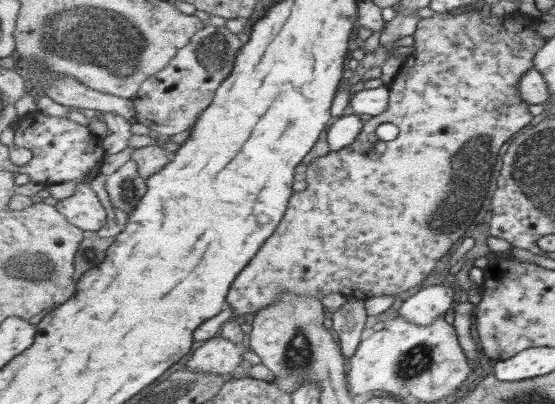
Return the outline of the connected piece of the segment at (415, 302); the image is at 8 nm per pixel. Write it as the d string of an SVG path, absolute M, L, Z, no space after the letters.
M447 281L442 284L427 286L411 296L400 309L400 315L417 325L429 327L447 311L453 309L458 288Z

